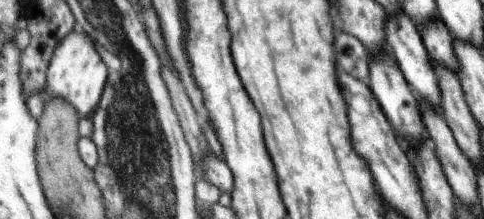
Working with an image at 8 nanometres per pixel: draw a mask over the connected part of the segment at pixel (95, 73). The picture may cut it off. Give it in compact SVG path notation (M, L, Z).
M76 28L56 47L45 93L71 102L79 110L81 118L92 117L103 99L110 72L112 70L108 69L106 62L98 54L94 41L83 30Z

